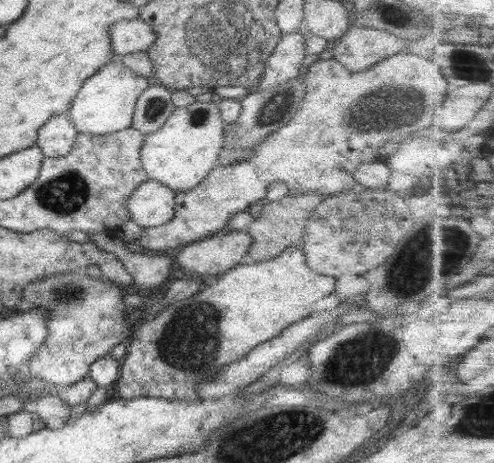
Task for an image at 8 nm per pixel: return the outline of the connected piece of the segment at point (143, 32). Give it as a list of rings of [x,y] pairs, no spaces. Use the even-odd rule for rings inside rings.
[[[139,17],[122,19],[110,24],[110,41],[116,58],[130,52],[146,52],[156,40],[153,27]]]

